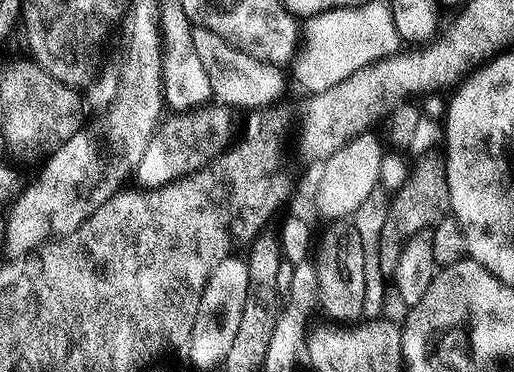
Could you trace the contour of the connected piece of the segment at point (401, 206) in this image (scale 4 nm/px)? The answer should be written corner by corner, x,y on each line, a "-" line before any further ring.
432,150
418,157
410,165
405,186
397,190
391,197
391,205
383,216
383,225
379,228
379,264
387,271
394,273
397,258
401,258
401,250
413,234
434,226
451,211
449,198
449,182
447,181
447,161
438,151

